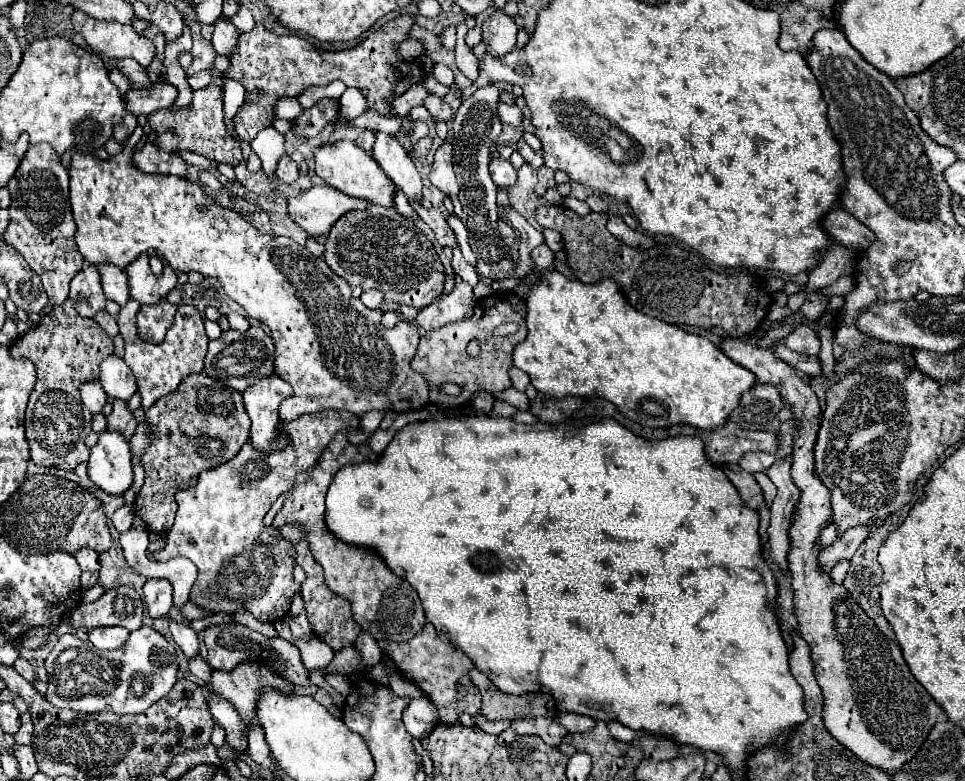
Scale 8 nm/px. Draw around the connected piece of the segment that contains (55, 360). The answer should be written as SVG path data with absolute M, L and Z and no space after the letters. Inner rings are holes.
M67 299L63 305L53 307L37 327L13 341L9 351L13 357L25 357L37 367L37 383L31 391L25 419L25 435L33 463L67 471L85 463L89 449L83 441L91 433L93 413L81 405L79 385L99 377L99 363L105 355L113 353L113 337L97 321L77 317L73 301Z

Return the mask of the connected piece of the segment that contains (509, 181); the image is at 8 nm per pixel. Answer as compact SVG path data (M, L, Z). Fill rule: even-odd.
M501 157L491 159L491 163L489 163L489 173L491 173L495 185L513 187L515 181L517 181L517 171L515 171L515 167L511 165L509 159L501 159Z

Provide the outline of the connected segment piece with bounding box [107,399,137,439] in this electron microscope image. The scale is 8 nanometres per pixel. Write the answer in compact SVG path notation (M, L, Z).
M115 399L113 401L113 413L107 417L109 421L109 429L117 429L121 433L125 433L125 437L129 439L137 427L137 421L133 417L133 413L129 411L127 407L127 401L121 401L121 399Z

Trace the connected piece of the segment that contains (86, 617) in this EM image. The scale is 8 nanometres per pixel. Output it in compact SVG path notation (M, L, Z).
M117 587L105 591L93 603L79 603L67 617L75 631L93 631L99 627L127 627L131 631L141 627L143 619L143 603L135 589Z

